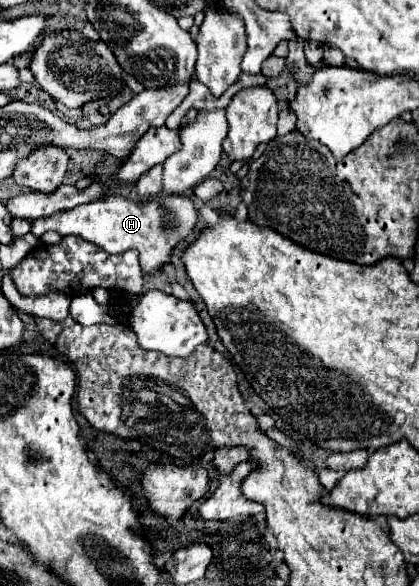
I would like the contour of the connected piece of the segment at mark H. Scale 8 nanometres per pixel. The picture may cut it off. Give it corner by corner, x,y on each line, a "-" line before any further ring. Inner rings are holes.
162,194
162,202
158,198
150,198
146,202
134,202
122,196
108,196
104,200
88,202
76,206
74,210
66,210
62,214
54,214
50,218
38,218
32,224
32,234
40,238
48,230
56,230
62,236
76,234
88,242
98,244
106,252
126,252
130,248
138,250
138,260
142,272
146,276
154,276
162,270
164,264
170,264
172,250
178,242
188,238
188,234
196,228
198,212
188,196
182,194

